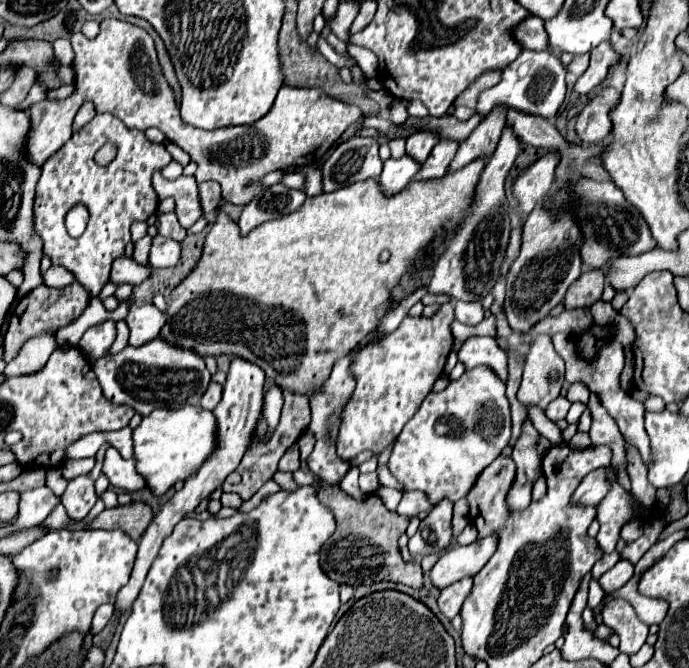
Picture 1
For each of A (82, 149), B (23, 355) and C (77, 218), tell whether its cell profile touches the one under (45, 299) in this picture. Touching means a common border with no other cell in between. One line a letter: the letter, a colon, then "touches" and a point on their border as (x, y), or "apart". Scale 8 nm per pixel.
A: touches (84, 288)
B: touches (27, 339)
C: apart

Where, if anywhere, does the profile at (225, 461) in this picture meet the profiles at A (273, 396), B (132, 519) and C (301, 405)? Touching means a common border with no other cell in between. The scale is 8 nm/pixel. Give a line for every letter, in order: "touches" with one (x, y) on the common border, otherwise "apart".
A: touches (262, 406)
B: touches (146, 528)
C: touches (243, 453)

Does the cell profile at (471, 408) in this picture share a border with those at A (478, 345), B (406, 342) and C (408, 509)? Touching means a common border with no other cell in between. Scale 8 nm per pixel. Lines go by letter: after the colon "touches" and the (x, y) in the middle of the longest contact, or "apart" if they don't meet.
A: touches (488, 369)
B: touches (412, 416)
C: touches (422, 493)

